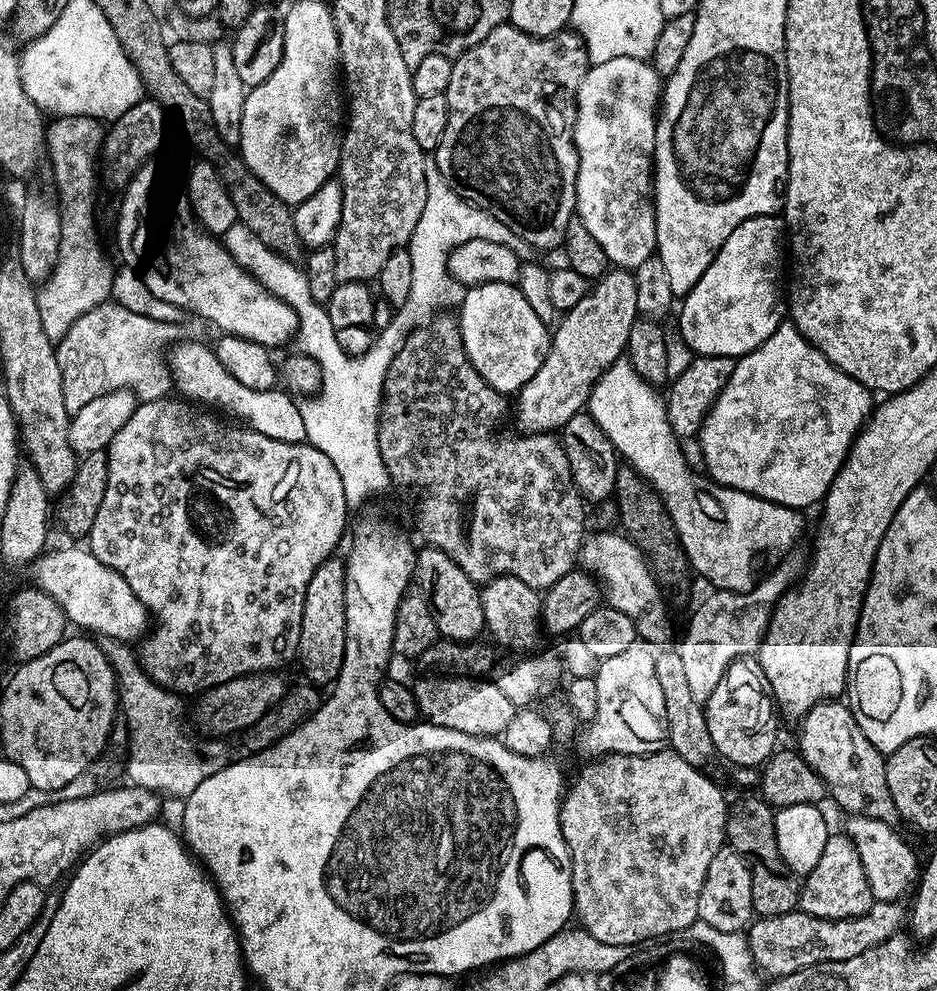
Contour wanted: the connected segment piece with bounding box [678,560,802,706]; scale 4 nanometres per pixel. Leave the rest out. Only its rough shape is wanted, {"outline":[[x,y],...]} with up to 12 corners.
{"outline":[[784,560],[747,591],[697,606],[678,645],[707,704],[735,660],[759,653],[773,608],[799,581]]}

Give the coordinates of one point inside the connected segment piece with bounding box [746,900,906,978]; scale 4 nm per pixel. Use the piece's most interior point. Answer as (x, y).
(781, 945)

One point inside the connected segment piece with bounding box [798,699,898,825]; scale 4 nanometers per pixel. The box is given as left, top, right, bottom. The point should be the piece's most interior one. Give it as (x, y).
(831, 742)

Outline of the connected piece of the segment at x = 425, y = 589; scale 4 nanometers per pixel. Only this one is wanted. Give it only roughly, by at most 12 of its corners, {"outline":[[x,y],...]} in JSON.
{"outline":[[421,547],[414,576],[443,639],[485,631],[480,588],[454,558]]}

